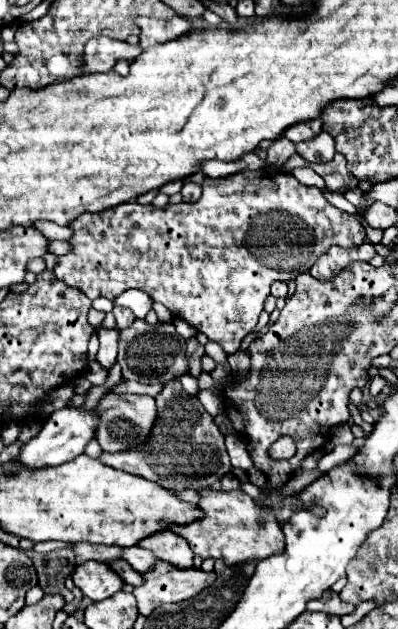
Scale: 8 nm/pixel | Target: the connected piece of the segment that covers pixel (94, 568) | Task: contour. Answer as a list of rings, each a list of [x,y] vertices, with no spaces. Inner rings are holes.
[[[95,560],[79,564],[71,574],[71,578],[75,586],[93,602],[105,600],[123,588],[121,578],[115,576],[115,572],[109,570],[105,562],[95,562]]]

